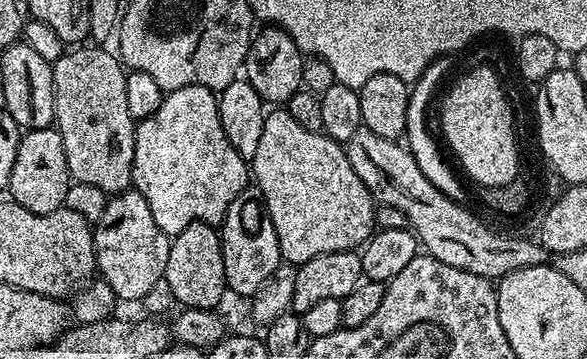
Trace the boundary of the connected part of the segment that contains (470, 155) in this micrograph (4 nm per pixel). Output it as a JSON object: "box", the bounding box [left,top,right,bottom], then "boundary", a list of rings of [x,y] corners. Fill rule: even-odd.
{"box":[442,66,515,185],"boundary":[[[490,66],[485,69],[473,67],[451,88],[442,102],[442,134],[449,153],[458,157],[461,173],[467,179],[474,178],[477,185],[497,182],[507,183],[515,174],[513,137],[510,116],[504,90],[500,88],[500,74]]]}

